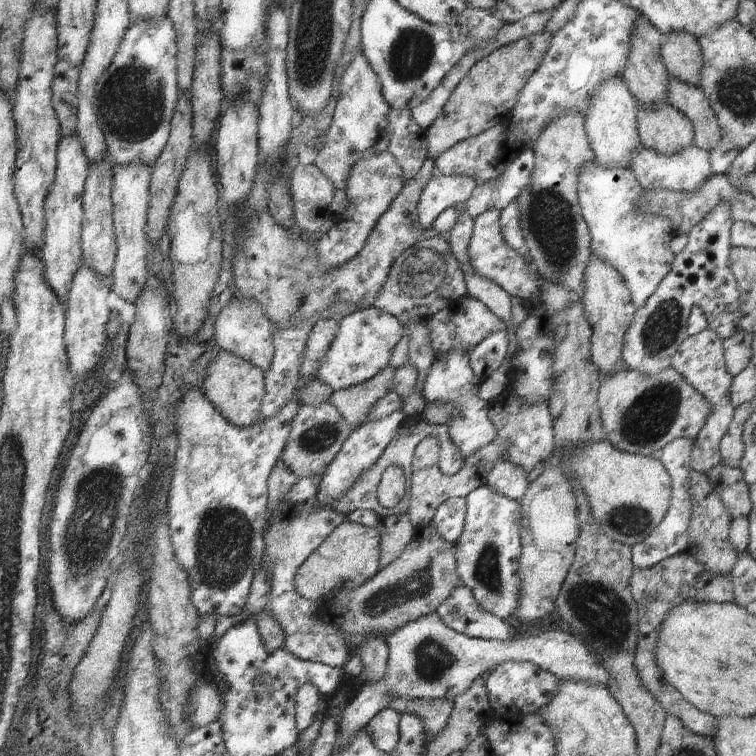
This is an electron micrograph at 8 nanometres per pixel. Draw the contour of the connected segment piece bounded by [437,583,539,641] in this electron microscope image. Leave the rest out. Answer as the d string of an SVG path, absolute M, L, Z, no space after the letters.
M463 583L440 606L437 612L445 624L470 637L506 641L539 634L538 624L521 627L487 612Z

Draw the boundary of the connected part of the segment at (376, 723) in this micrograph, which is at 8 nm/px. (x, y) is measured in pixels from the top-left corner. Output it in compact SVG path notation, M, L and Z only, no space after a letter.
M388 706L377 713L368 724L378 749L391 754L399 744L402 713Z

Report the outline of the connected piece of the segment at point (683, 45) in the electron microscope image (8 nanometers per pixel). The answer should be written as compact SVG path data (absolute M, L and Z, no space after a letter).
M680 31L664 36L659 56L671 78L699 88L702 54L694 36Z

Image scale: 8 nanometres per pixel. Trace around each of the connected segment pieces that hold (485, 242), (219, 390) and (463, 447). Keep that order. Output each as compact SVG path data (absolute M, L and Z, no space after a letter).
M491 209L474 218L474 236L470 242L470 257L474 271L490 278L507 291L508 295L521 298L526 305L530 299L539 299L542 294L542 282L533 269L524 251L516 251L506 245L500 233L500 210Z
M215 349L213 363L204 380L203 392L215 408L235 426L252 427L262 417L262 402L266 396L266 372L239 355Z
M455 349L440 359L436 359L430 368L429 376L426 380L426 388L422 395L427 403L447 403L454 402L458 406L460 414L445 425L450 426L450 437L459 447L466 460L475 453L478 453L484 446L495 440L498 430L494 422L491 422L490 404L481 398L479 389L482 380L475 374L474 368L470 365L470 351L465 349Z

